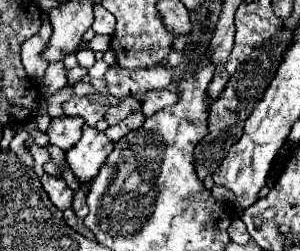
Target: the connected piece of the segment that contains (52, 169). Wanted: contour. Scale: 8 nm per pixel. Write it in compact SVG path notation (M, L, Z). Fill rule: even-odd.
M46 145L44 149L50 153L50 161L43 166L44 172L52 177L62 177L62 169L68 167L66 151L62 151L60 147L54 147L54 145Z

